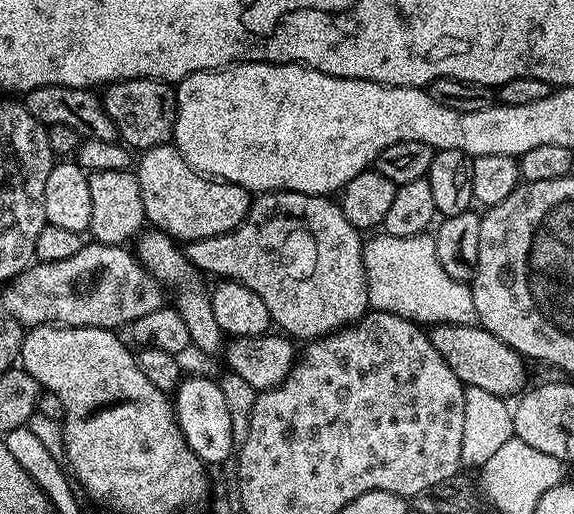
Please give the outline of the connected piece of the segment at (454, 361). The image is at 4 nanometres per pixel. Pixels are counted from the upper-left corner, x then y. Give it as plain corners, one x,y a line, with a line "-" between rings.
473,324
437,326
429,332
429,341
433,343
435,350
439,350
443,362
451,366
455,378
459,378
462,384
468,387
478,388
487,394
495,394
502,398
510,398
509,396
513,395
516,397
526,387
526,357
507,346
507,342
495,338
495,334
491,334
485,328

